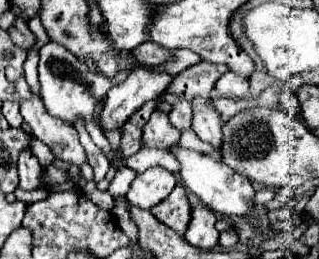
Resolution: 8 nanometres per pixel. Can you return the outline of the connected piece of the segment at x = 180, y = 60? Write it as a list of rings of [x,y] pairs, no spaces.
[[[175,49],[173,51],[175,59],[173,61],[167,61],[167,63],[161,63],[157,69],[159,71],[165,71],[165,73],[171,73],[171,75],[177,75],[181,73],[183,69],[199,63],[199,55],[195,55],[195,51],[185,51],[185,49]]]

